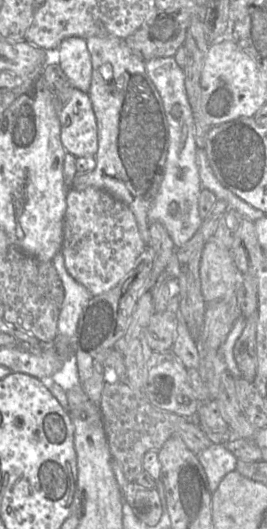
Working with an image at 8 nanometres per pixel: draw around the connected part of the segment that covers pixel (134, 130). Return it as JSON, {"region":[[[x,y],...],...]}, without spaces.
{"region":[[[89,37],[86,40],[92,61],[92,78],[88,95],[92,102],[98,126],[96,167],[90,172],[76,173],[72,188],[84,190],[95,187],[124,202],[133,212],[144,242],[150,242],[148,211],[163,179],[170,150],[169,124],[158,90],[149,78],[145,62],[117,37]]]}

